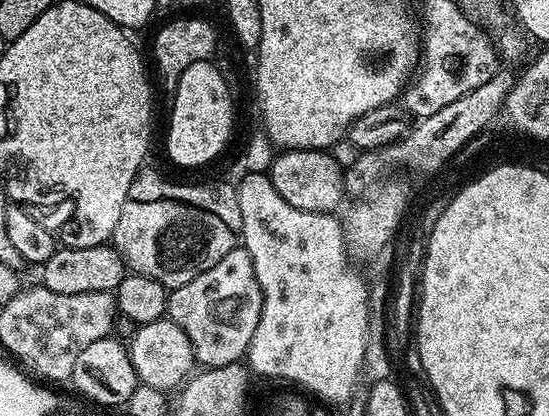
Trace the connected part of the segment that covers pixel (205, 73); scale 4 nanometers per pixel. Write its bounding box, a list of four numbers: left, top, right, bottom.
[167,62,235,168]

